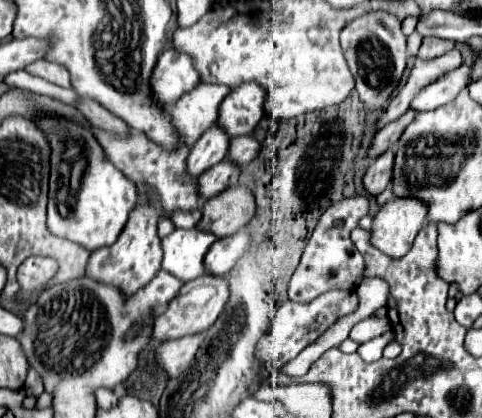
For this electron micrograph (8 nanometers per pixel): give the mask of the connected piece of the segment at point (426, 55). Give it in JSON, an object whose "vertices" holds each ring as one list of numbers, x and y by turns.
{"vertices":[[425,37,417,57,419,59,433,59,433,57,439,57,445,51,453,49,453,47,455,47,455,41,447,41,447,39,439,39,439,37]]}

